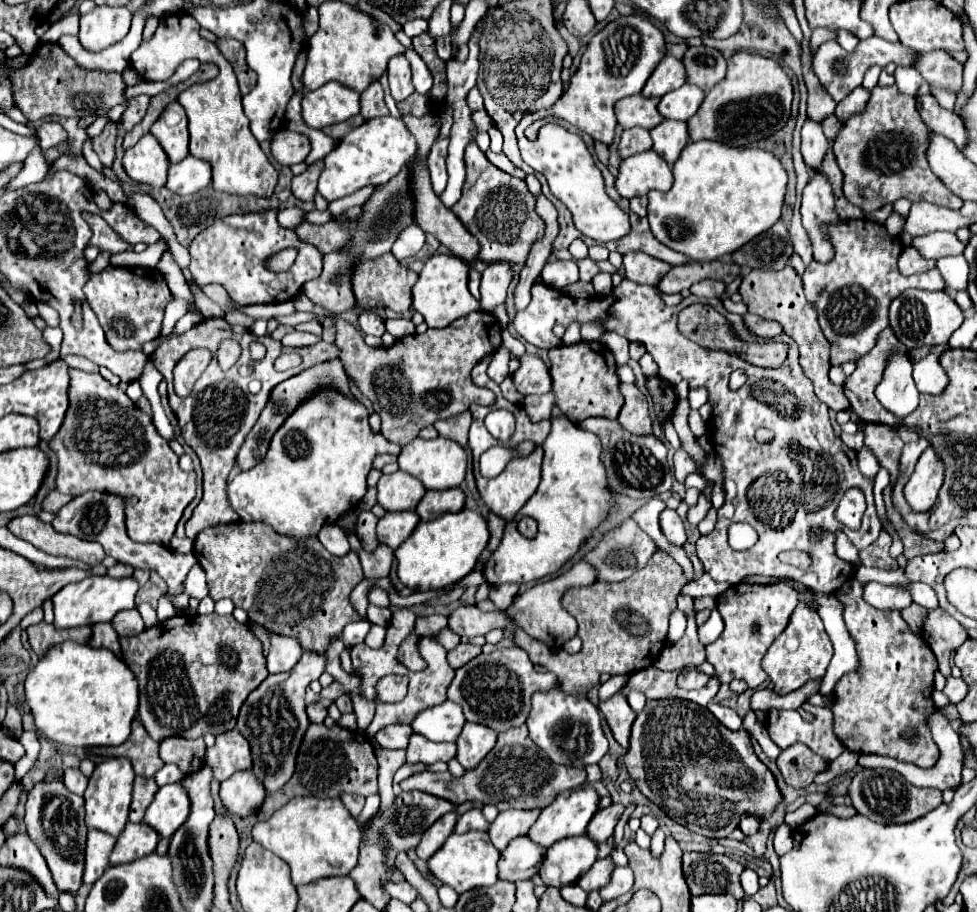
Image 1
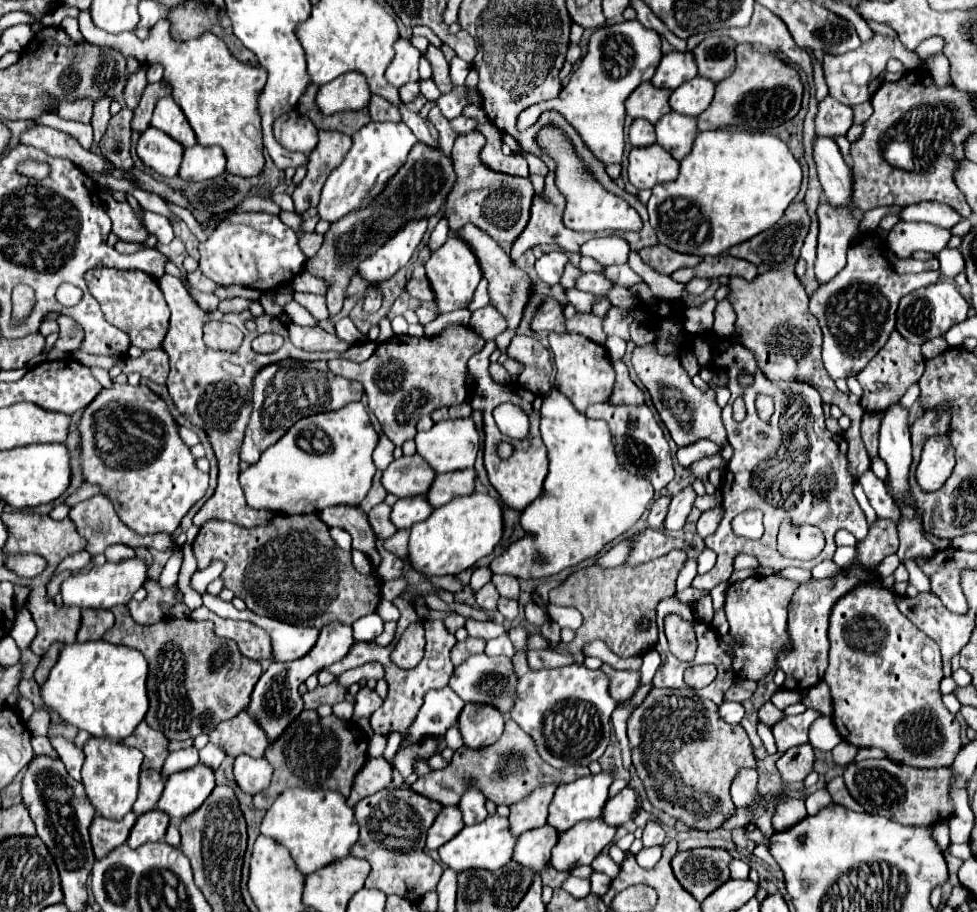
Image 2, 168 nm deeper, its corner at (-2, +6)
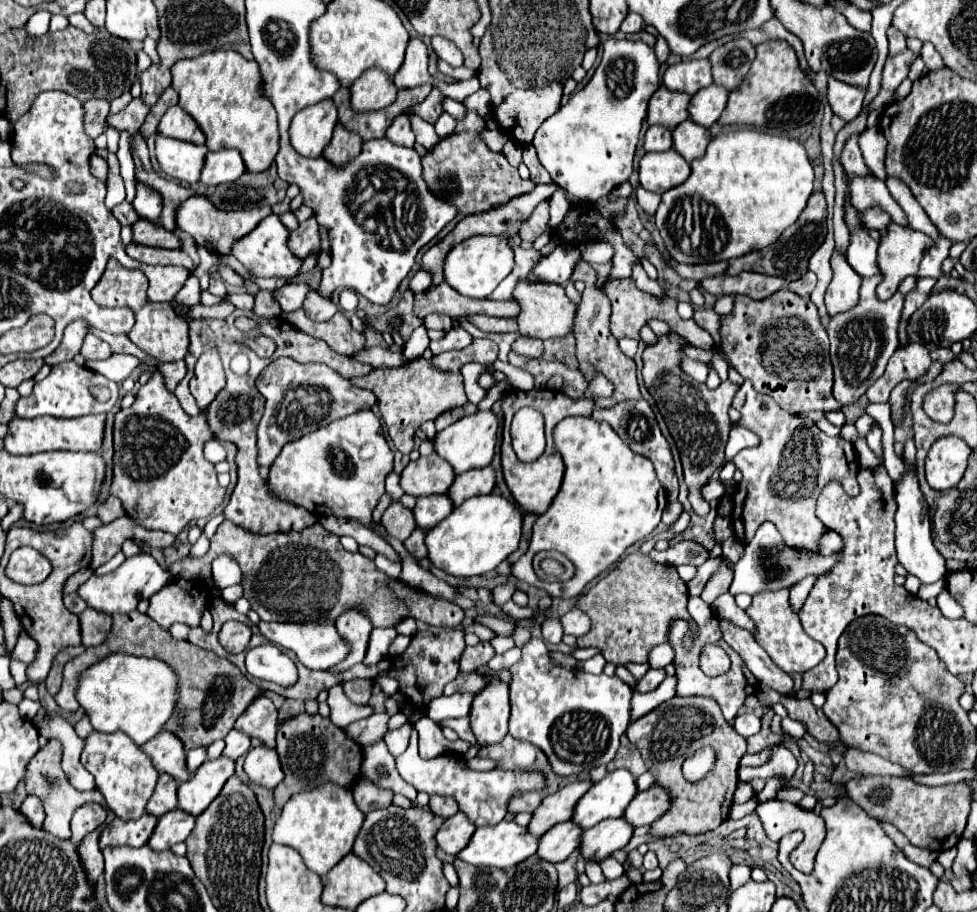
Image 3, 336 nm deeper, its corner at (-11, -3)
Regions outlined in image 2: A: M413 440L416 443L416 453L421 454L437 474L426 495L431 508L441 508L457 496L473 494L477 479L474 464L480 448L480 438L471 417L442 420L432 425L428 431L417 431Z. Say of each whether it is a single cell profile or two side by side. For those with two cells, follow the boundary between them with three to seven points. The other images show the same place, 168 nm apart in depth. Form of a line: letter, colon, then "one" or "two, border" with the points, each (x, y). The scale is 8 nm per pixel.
A: two, border (473, 469), (467, 467), (461, 470), (437, 474)

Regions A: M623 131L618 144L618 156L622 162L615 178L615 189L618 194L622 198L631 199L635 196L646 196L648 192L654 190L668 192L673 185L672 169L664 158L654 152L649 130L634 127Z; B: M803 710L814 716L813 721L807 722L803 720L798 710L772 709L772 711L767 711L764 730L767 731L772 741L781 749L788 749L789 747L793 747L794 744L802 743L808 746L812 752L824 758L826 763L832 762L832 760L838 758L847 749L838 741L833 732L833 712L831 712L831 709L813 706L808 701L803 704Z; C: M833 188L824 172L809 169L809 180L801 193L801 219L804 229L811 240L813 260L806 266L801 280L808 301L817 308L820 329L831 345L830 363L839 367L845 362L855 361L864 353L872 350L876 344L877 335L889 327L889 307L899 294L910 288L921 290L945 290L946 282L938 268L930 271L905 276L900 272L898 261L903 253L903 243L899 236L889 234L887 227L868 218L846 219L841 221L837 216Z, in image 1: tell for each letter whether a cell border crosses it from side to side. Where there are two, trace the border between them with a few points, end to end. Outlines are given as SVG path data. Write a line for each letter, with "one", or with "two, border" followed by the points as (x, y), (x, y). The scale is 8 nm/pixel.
A: two, border (652, 149), (640, 151), (621, 160)
B: one
C: two, border (840, 221), (826, 226), (826, 239), (831, 245), (832, 256), (824, 262), (813, 259)

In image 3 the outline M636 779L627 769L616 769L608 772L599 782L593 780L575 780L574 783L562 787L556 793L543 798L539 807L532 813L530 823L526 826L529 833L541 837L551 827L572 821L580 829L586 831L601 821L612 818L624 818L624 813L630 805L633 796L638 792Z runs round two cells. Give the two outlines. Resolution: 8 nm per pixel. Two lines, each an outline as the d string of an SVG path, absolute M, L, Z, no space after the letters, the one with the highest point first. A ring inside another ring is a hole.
M627 769L608 772L587 790L573 809L570 821L586 831L601 821L624 818L633 796L638 792L636 779Z
M590 779L575 780L574 783L562 787L556 793L547 795L532 813L526 829L538 838L547 833L554 825L570 821L576 803L587 793L593 782Z

